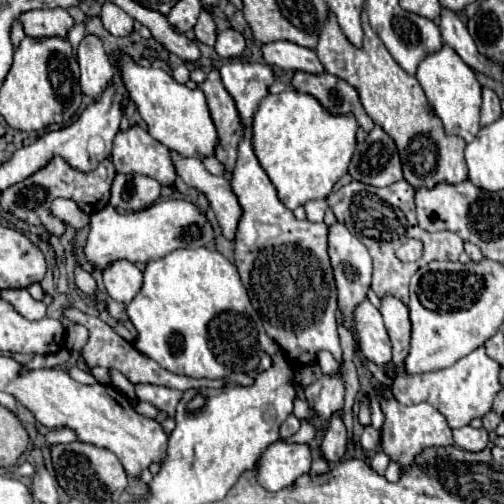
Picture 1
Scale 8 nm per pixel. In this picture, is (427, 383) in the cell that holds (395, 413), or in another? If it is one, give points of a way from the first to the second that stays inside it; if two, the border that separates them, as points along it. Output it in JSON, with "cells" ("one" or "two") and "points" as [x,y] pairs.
{"cells":"two","points":[[394,398],[400,404],[406,406],[421,404],[422,402],[431,404],[438,412],[442,413],[442,416],[445,416],[449,427],[453,429]]}

